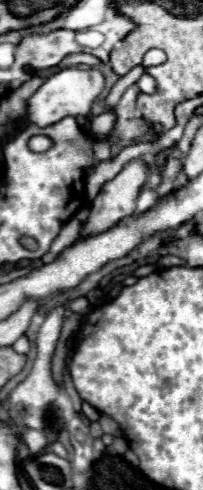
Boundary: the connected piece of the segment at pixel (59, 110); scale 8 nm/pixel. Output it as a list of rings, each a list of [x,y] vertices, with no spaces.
[[[68,68],[52,74],[38,92],[28,100],[28,120],[36,126],[54,124],[66,116],[90,116],[100,92],[106,86],[106,78],[100,68]]]

